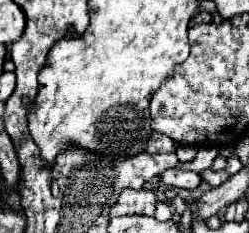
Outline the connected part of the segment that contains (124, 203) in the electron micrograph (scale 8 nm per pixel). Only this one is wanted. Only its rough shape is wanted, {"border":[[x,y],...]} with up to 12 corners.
{"border":[[125,190],[109,216],[153,216],[151,190]]}

